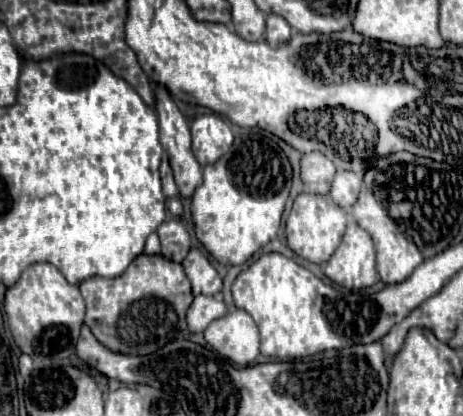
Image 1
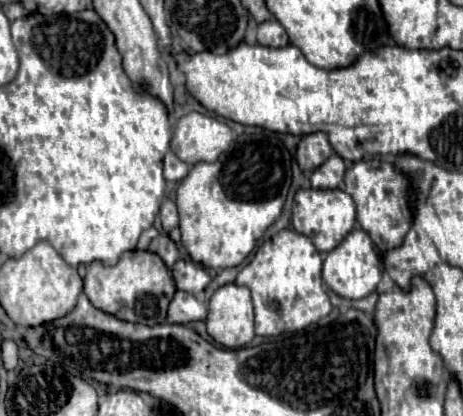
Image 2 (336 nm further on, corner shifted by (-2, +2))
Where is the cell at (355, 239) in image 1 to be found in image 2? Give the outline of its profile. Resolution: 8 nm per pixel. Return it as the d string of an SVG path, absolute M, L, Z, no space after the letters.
M355 228L349 232L349 236L345 236L345 240L327 254L325 262L323 262L323 280L325 284L339 296L349 298L349 300L359 300L369 296L383 274L383 266L381 266L381 258L379 252L373 244L373 240L369 238L369 234L361 228Z

